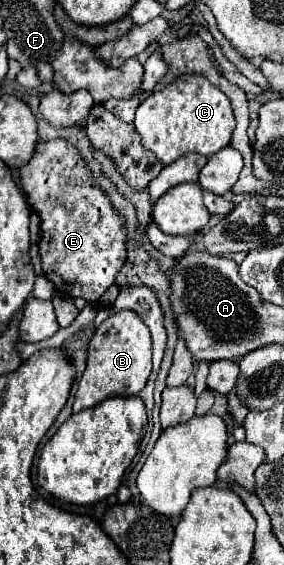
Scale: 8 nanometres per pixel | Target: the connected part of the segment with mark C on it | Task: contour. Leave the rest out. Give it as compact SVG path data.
M185 75L163 91L149 95L137 107L133 125L141 135L141 145L155 153L157 161L169 165L185 153L199 153L203 157L219 153L231 143L235 117L231 103L223 91L213 87L207 79Z

